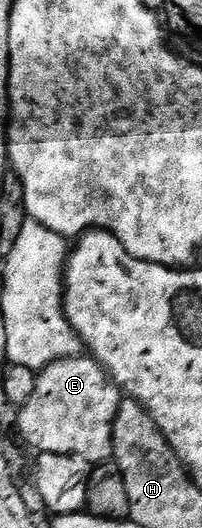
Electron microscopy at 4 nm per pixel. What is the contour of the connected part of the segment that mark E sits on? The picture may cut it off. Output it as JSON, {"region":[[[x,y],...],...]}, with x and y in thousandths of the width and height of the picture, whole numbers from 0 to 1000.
{"region":[[[396,667],[248,686],[173,712],[163,750],[84,777],[84,816],[173,850],[218,860],[366,860],[396,871],[436,867],[450,879],[510,879],[550,867],[550,811],[569,775],[589,769],[599,746],[530,714],[530,703],[495,686]]]}

